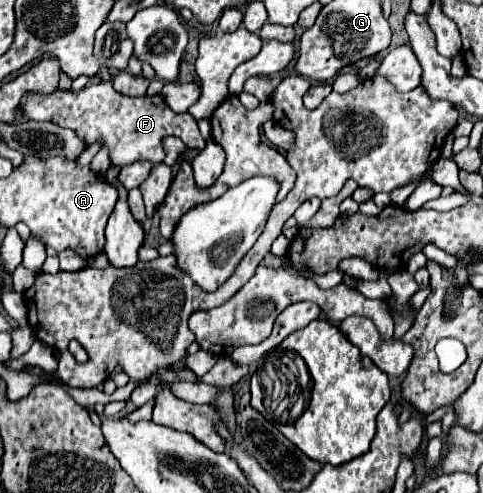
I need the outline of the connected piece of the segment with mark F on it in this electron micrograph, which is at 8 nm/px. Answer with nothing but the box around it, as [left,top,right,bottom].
[21,83,205,167]

